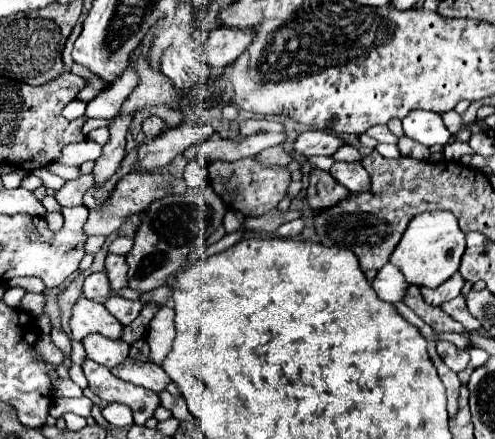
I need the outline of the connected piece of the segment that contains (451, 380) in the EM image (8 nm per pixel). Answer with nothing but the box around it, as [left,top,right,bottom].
[429,341,461,419]

